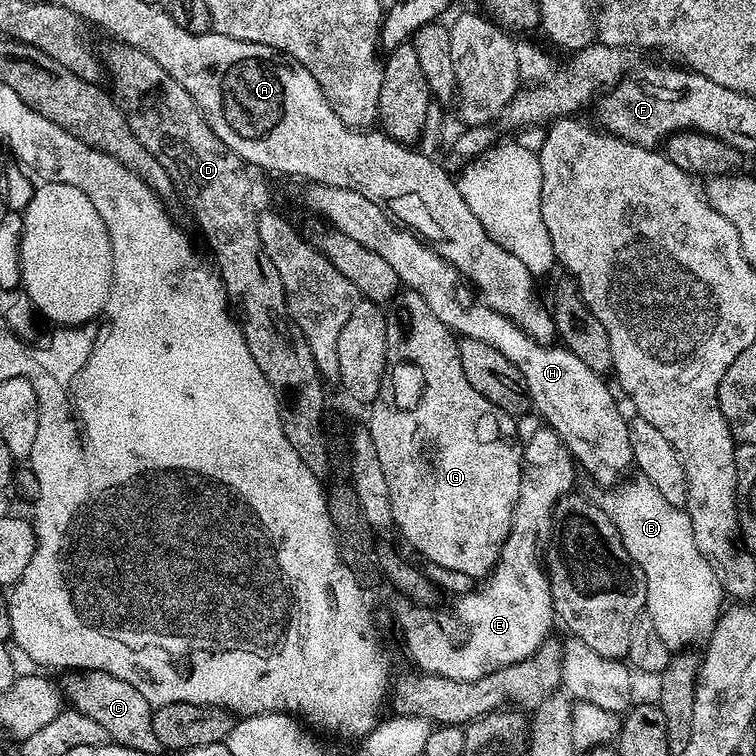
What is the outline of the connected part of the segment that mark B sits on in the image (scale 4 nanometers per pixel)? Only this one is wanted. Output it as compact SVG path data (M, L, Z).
M633 476L633 480L625 479L605 491L608 493L602 499L604 513L614 522L636 565L644 571L646 614L654 622L654 630L658 630L662 642L666 642L669 650L688 650L692 648L691 644L703 645L712 633L712 627L720 621L720 613L726 604L724 587L718 582L718 574L710 570L710 562L702 558L698 542L694 542L694 530L690 526L687 511L678 506L670 506L670 502L666 502L666 498L662 498L662 494L650 486L645 476Z

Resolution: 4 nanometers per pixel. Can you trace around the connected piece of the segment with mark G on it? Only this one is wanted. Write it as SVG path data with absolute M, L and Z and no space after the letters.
M401 290L392 297L384 321L386 322L386 346L388 347L388 366L384 370L384 381L380 393L370 405L372 413L368 416L366 427L374 438L374 450L378 450L378 458L382 462L382 471L386 473L386 486L390 486L390 506L392 507L392 523L395 531L404 535L404 540L416 552L421 552L432 564L445 568L448 572L457 572L460 576L487 577L498 562L504 540L510 534L512 515L516 509L518 486L520 485L520 461L522 459L522 444L516 441L516 424L513 417L507 416L498 406L494 406L470 382L466 382L466 374L462 374L460 349L457 337L418 298L418 294Z

